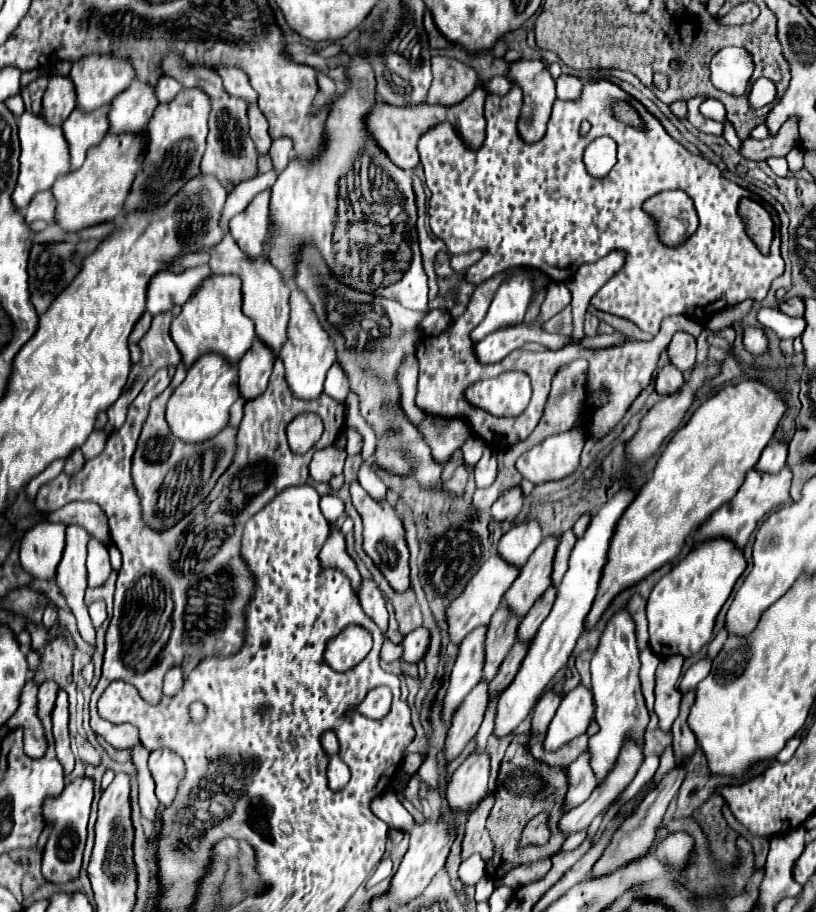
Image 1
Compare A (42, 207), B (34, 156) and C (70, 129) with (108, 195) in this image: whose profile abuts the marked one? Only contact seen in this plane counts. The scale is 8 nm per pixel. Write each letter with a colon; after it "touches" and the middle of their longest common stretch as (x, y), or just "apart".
A: touches (55, 204)
B: touches (57, 177)
C: touches (87, 151)

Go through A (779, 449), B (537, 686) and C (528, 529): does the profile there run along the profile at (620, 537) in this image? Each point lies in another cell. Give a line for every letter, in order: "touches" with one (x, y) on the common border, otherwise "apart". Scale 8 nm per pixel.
A: touches (761, 453)
B: touches (606, 558)
C: apart

